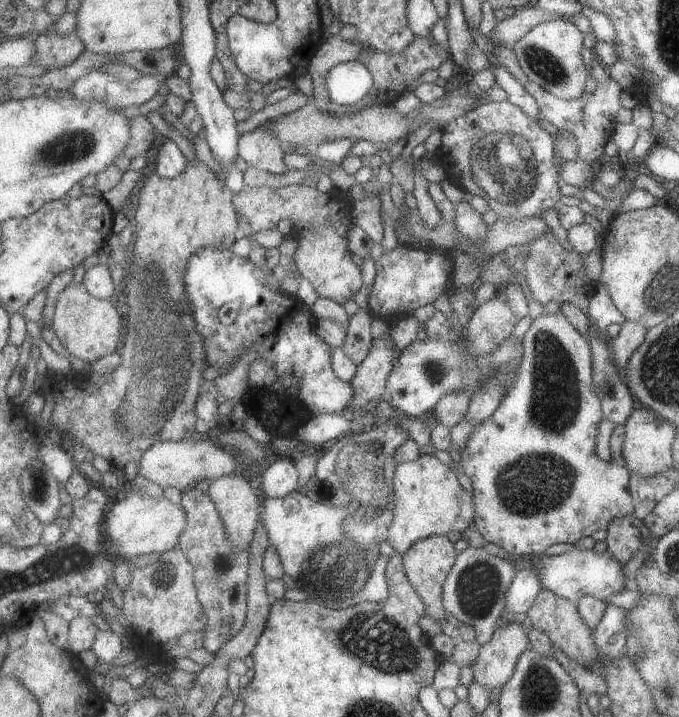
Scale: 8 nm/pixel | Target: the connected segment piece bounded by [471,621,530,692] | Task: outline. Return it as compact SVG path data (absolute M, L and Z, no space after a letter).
M513 621L503 628L496 628L491 638L479 646L475 664L471 667L473 684L489 692L501 688L509 680L519 654L530 646L525 624Z

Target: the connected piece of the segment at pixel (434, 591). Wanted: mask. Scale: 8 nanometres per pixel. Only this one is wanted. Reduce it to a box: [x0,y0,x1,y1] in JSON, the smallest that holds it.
[402,535,455,628]

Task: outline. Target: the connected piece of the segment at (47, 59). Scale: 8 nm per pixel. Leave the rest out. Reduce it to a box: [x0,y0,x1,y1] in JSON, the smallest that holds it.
[34,29,85,72]

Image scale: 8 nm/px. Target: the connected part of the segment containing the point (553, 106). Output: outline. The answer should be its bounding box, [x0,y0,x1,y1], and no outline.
[521,75,621,164]

